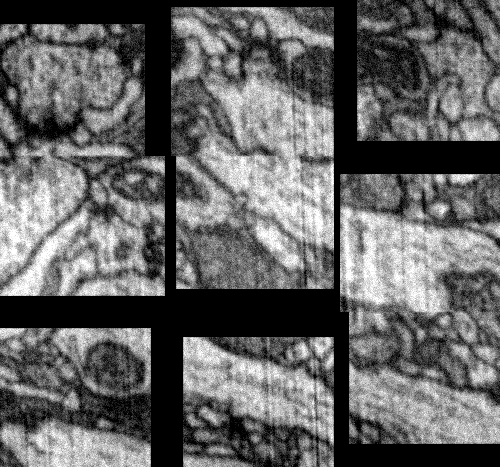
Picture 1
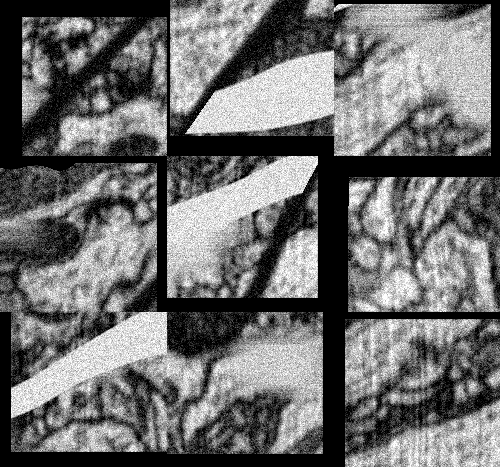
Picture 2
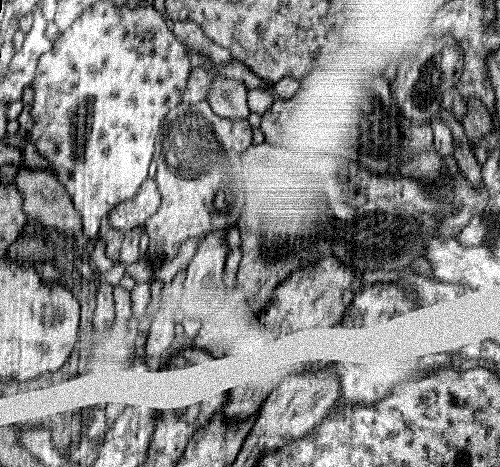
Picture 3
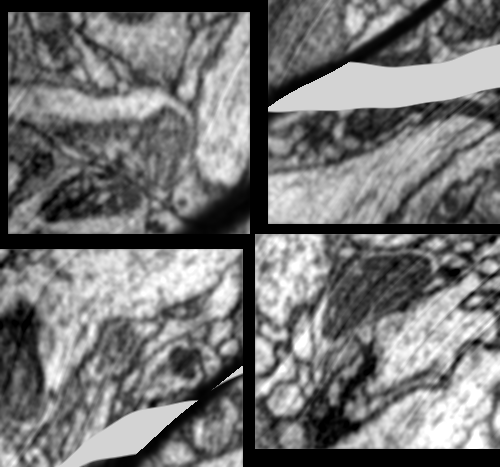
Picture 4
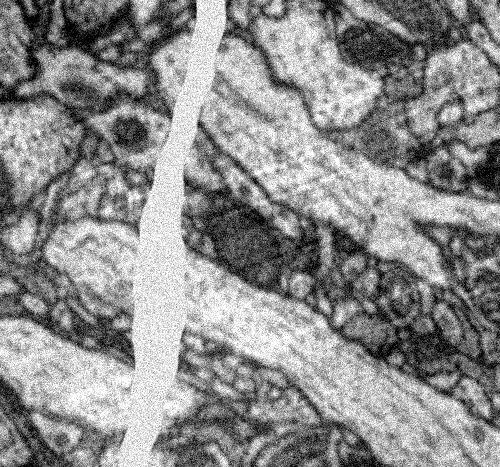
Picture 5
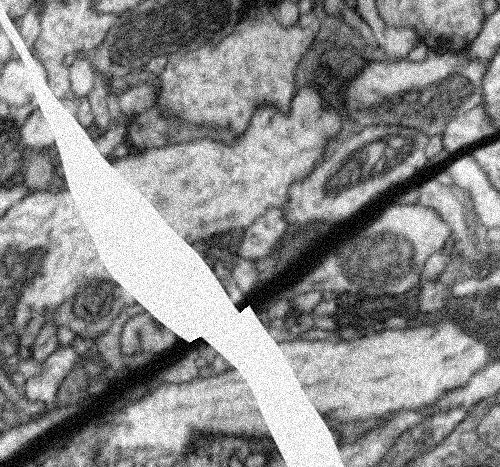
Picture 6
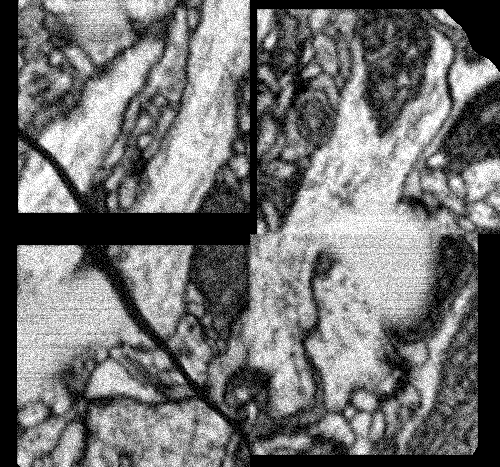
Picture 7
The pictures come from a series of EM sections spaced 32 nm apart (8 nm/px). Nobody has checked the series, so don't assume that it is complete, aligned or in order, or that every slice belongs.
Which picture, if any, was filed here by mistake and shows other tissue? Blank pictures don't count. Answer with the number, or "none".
3

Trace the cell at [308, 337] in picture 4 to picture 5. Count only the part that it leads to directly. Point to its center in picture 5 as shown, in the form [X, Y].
[452, 113]

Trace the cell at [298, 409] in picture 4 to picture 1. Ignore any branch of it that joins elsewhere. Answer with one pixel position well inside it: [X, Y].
[480, 134]

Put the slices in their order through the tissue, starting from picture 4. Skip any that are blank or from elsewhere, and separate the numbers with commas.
4, 6, 1, 7, 2, 5

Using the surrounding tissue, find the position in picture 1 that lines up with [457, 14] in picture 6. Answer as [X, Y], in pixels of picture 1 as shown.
[41, 99]

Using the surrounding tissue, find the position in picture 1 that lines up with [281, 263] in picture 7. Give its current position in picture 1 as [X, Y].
[284, 181]

